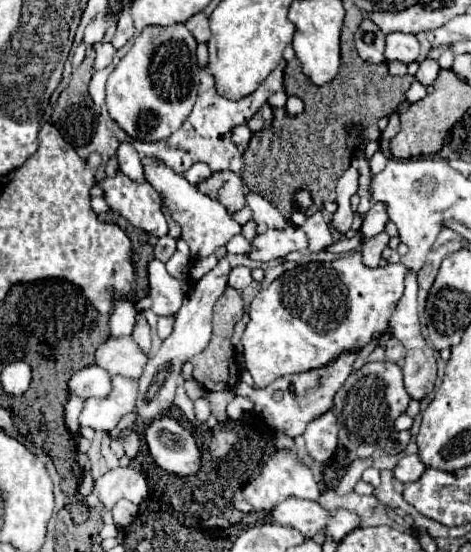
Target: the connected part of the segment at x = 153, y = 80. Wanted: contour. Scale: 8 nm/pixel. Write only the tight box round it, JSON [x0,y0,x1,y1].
[107,24,199,142]

